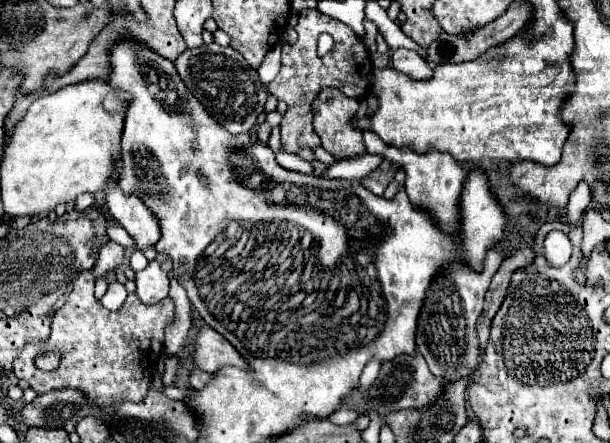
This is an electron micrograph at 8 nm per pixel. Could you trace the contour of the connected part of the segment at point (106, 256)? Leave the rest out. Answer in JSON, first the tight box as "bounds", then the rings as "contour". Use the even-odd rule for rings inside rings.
{"bounds":[92,241,124,277],"contour":[[[110,241],[108,245],[104,245],[104,247],[100,249],[98,261],[96,261],[92,273],[94,273],[96,277],[102,277],[102,275],[106,275],[108,271],[114,271],[114,269],[122,263],[122,259],[124,259],[124,247],[120,247],[118,243]]]}

